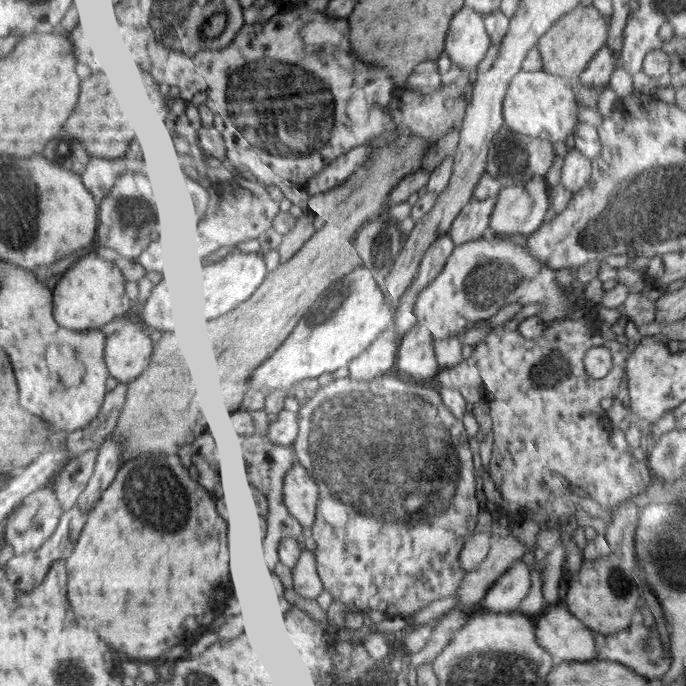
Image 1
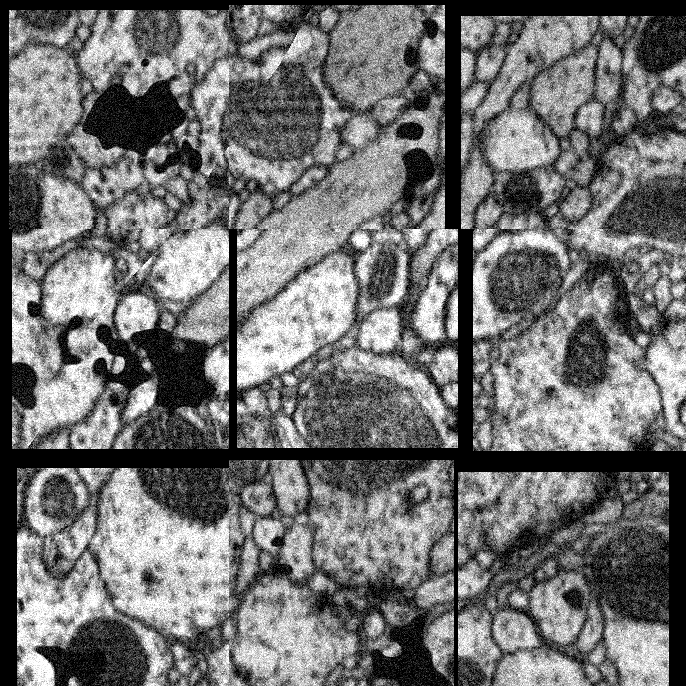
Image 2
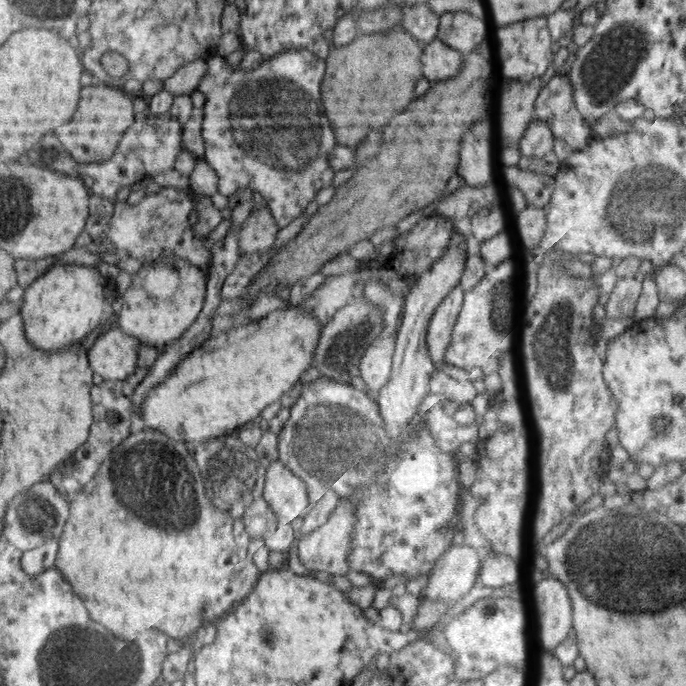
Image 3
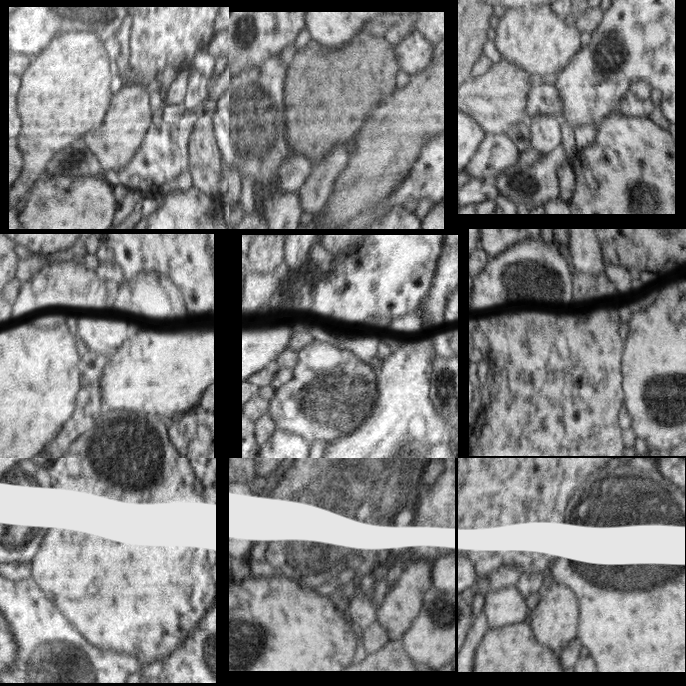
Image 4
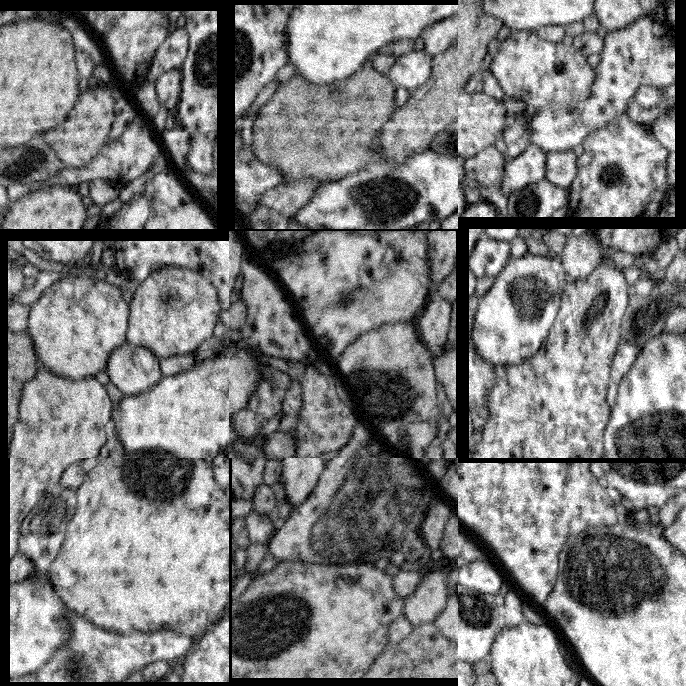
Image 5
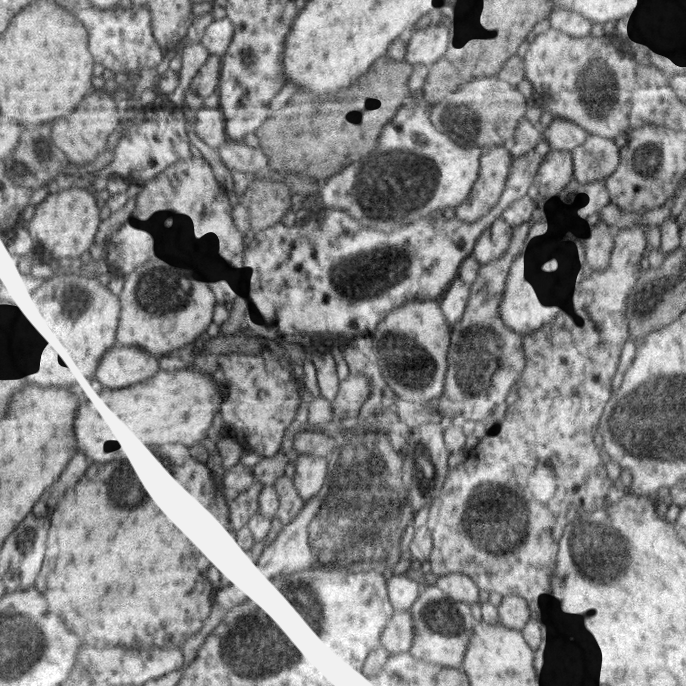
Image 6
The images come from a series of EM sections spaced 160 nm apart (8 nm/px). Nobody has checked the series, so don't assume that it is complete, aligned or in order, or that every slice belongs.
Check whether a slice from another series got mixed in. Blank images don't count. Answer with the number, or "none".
none

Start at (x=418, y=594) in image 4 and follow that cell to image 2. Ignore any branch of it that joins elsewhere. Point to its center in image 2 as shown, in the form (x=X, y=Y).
(x=448, y=555)

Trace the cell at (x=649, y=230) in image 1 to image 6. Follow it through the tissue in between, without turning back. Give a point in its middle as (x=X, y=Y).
(x=657, y=158)

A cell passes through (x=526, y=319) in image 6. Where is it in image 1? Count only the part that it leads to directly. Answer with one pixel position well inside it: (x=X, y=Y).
(x=483, y=276)

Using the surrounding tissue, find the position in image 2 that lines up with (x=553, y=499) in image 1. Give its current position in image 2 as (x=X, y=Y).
(x=526, y=502)

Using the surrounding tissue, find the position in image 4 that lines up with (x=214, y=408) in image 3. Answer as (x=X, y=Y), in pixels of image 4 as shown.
(x=185, y=373)

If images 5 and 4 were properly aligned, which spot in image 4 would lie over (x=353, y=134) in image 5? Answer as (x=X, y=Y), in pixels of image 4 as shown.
(x=350, y=124)

